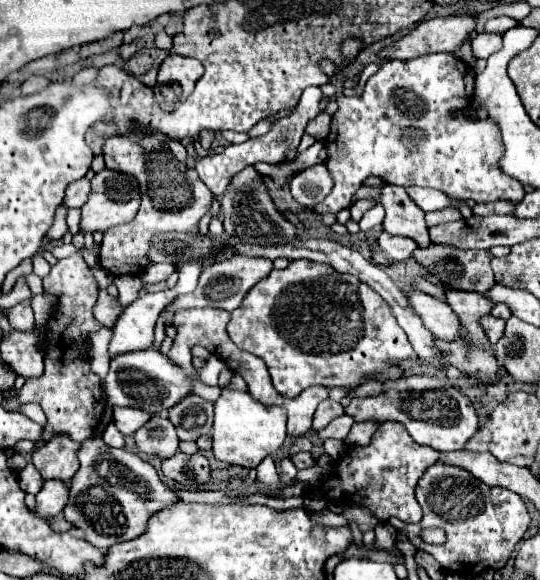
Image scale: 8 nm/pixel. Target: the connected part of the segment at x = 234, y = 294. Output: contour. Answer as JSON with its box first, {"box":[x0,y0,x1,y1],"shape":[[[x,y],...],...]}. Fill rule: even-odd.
{"box":[176,254,274,312],"shape":[[[234,254],[232,258],[224,260],[224,262],[216,262],[212,266],[206,266],[200,274],[198,286],[192,294],[186,296],[178,296],[176,300],[176,310],[180,308],[200,308],[200,306],[214,306],[214,308],[222,308],[232,312],[234,308],[240,306],[240,302],[244,300],[246,292],[260,282],[262,278],[266,278],[270,274],[270,270],[274,268],[272,260],[268,258],[250,258],[250,256],[240,256]]]}

